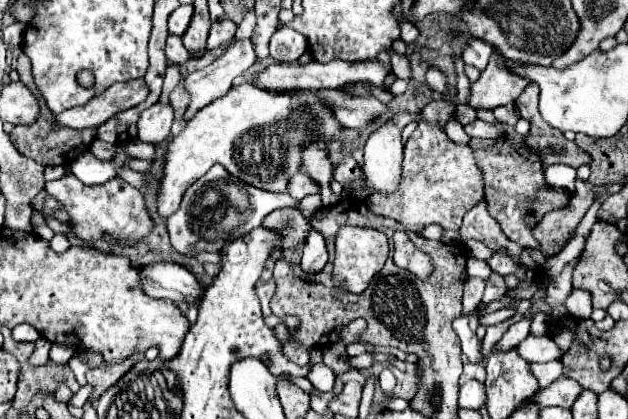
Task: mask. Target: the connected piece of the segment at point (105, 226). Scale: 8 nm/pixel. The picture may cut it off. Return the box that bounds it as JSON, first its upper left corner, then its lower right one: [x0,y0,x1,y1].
[46,174,154,244]

